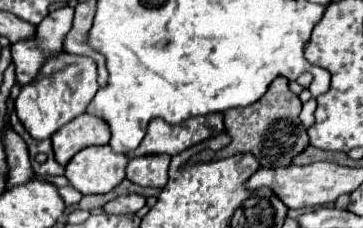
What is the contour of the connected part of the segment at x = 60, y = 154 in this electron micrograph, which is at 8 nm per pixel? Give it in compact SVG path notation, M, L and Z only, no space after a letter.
M83 113L75 117L75 121L69 121L63 129L59 129L51 137L55 161L65 167L67 161L71 161L71 157L81 149L89 145L107 145L109 139L111 139L111 133L107 123L99 117Z

